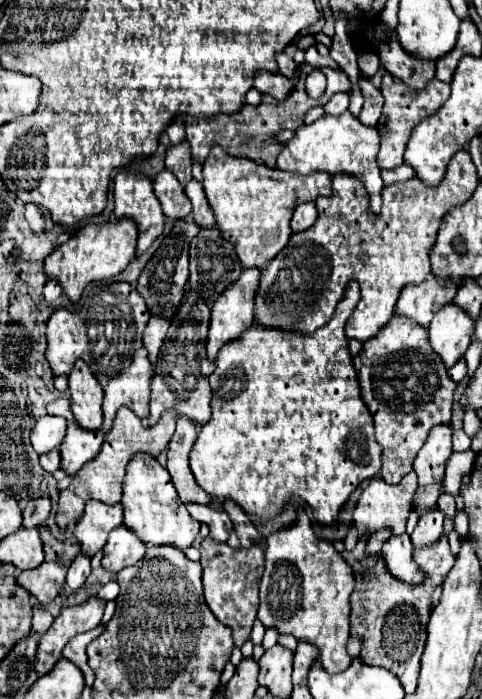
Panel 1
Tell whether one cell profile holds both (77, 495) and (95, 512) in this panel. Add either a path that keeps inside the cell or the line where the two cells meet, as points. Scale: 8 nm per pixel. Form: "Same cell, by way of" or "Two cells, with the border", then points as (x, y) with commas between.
Two cells, with the border (73, 529), (75, 524), (82, 518), (85, 504), (88, 501), (98, 500), (108, 505), (121, 502)

